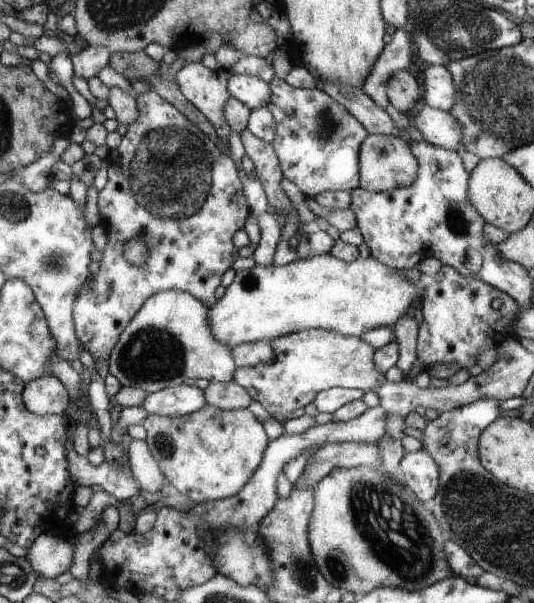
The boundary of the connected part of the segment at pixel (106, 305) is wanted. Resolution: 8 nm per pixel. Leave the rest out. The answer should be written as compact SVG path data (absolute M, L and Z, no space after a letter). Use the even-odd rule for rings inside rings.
M153 90L137 96L136 103L140 112L138 119L128 126L121 144L103 160L108 166L108 181L98 192L98 209L108 242L101 253L94 288L85 284L74 306L77 338L95 362L105 362L112 356L129 321L154 294L178 290L192 294L209 308L215 305L218 301L215 290L221 277L237 258L233 234L245 226L251 214L235 162L211 142L212 138ZM132 238L141 239L146 246L147 256L141 264L133 264L125 258L124 246Z

